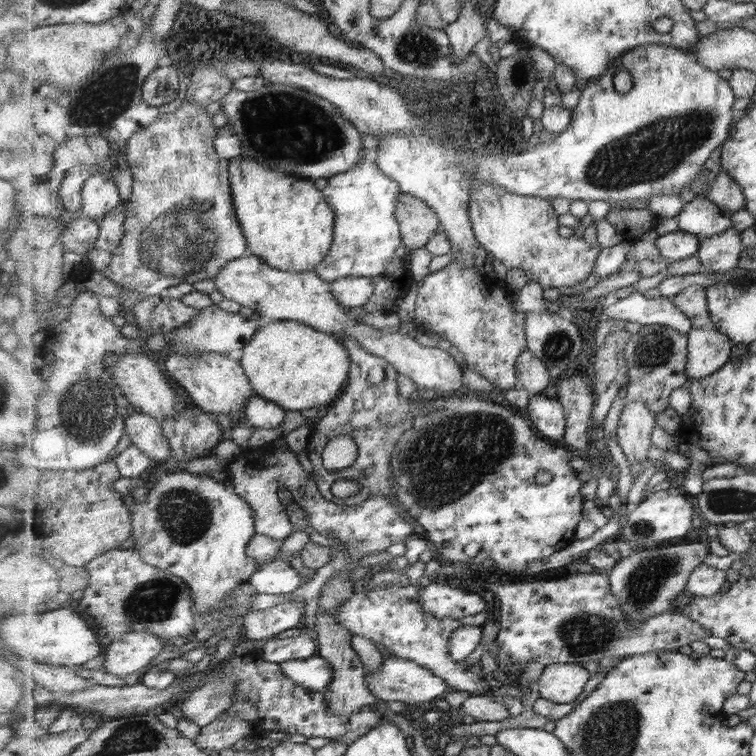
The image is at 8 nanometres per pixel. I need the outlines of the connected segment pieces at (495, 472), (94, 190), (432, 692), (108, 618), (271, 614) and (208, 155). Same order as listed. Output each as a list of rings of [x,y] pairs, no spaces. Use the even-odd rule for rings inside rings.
[[[347,336],[342,341],[352,360],[348,384],[345,392],[329,406],[325,416],[312,422],[309,447],[306,450],[322,497],[350,508],[365,503],[371,496],[383,494],[391,503],[397,503],[397,506],[409,512],[411,519],[423,527],[423,538],[430,540],[437,552],[447,560],[485,567],[495,566],[519,574],[526,570],[531,562],[549,558],[551,554],[567,548],[576,539],[577,526],[582,522],[586,499],[582,496],[584,483],[579,480],[578,472],[571,468],[573,450],[562,448],[561,442],[551,444],[541,440],[531,428],[531,424],[523,418],[523,412],[507,410],[505,406],[489,402],[485,395],[476,392],[444,396],[437,399],[437,402],[412,401],[412,398],[400,396],[397,386],[398,372],[393,364],[367,351],[355,337]],[[425,414],[429,416],[429,420],[421,420],[421,428],[415,428],[415,418],[427,418]],[[341,434],[351,436],[357,443],[357,461],[343,470],[328,470],[324,466],[322,454],[329,442]],[[539,470],[549,471],[554,479],[547,485],[537,484],[535,476]],[[342,479],[357,482],[360,487],[358,492],[348,498],[333,494],[333,484]],[[471,542],[481,545],[481,550],[474,557],[467,556],[465,552],[467,544]]]
[[[106,171],[101,175],[89,178],[85,182],[81,196],[84,200],[84,216],[97,221],[105,218],[105,216],[123,202],[116,179],[109,177]]]
[[[388,654],[379,672],[367,670],[367,684],[369,689],[382,701],[397,700],[397,702],[403,702],[407,706],[431,702],[431,700],[441,698],[443,694],[452,690],[444,678],[437,676],[429,668],[425,668],[413,660],[405,660],[405,658]]]
[[[135,546],[129,549],[113,549],[105,552],[104,555],[92,560],[85,567],[83,573],[89,576],[89,580],[79,608],[95,620],[111,642],[124,638],[127,631],[149,631],[161,635],[165,642],[170,643],[176,636],[190,636],[202,626],[195,616],[194,595],[189,584],[180,576],[150,565]]]
[[[303,601],[291,602],[246,613],[246,638],[249,641],[270,639],[287,628],[297,628],[303,620],[305,605]]]
[[[185,98],[181,106],[173,113],[160,114],[159,120],[151,124],[151,126],[141,128],[139,132],[136,132],[128,140],[125,156],[131,171],[133,171],[135,180],[131,197],[125,201],[127,211],[127,218],[125,218],[125,236],[121,240],[121,246],[112,254],[113,258],[111,262],[106,268],[100,271],[100,274],[105,275],[117,283],[117,285],[121,285],[123,289],[143,293],[148,297],[157,296],[164,294],[167,288],[179,286],[183,282],[195,284],[199,280],[207,280],[207,278],[213,279],[215,276],[219,276],[223,268],[227,264],[232,263],[233,260],[238,260],[239,258],[253,254],[251,247],[249,247],[247,237],[245,237],[245,233],[243,232],[243,227],[241,227],[241,221],[237,217],[235,203],[233,203],[232,184],[229,176],[230,159],[222,157],[217,152],[215,145],[217,135],[217,127],[213,124],[213,116],[203,106],[189,102]]]

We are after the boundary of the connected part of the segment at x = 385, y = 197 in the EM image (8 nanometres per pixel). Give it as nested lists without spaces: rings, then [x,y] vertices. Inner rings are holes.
[[[363,156],[356,167],[343,174],[328,178],[323,190],[325,199],[336,212],[336,224],[333,246],[324,263],[316,268],[323,280],[333,282],[345,277],[376,277],[385,274],[387,267],[396,258],[397,248],[403,244],[400,220],[396,218],[397,202],[400,200],[401,185],[387,176],[376,162],[370,162]]]

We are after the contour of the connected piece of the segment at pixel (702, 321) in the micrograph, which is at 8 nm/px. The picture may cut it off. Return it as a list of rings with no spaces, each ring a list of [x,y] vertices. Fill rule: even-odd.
[[[693,285],[671,299],[691,319],[693,327],[712,329],[715,323],[708,308],[706,291],[707,288],[701,285]]]

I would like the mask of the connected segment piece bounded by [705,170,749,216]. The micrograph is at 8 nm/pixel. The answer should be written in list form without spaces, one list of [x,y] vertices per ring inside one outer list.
[[[725,170],[715,178],[715,182],[712,182],[705,197],[720,205],[729,216],[746,208],[749,202],[739,182],[735,182],[735,178],[731,178],[731,174],[727,174]]]

